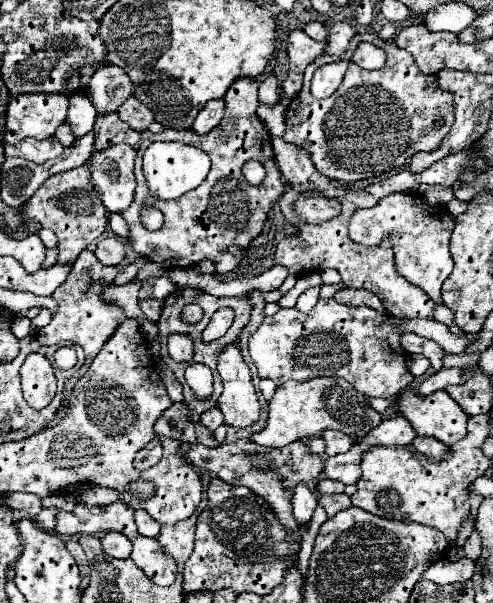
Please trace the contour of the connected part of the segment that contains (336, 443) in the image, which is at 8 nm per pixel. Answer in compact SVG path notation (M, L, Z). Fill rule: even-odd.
M323 431L323 441L325 441L325 455L327 457L349 451L353 445L351 437L341 431Z

